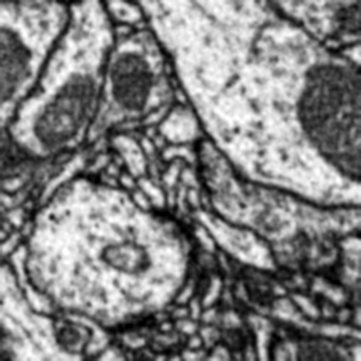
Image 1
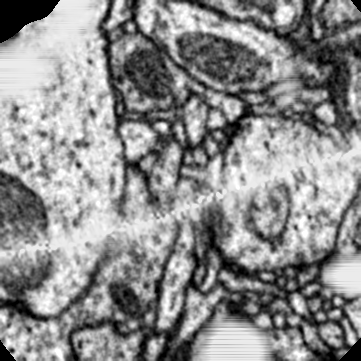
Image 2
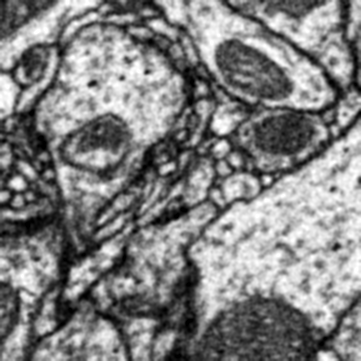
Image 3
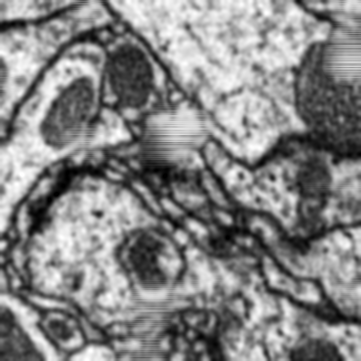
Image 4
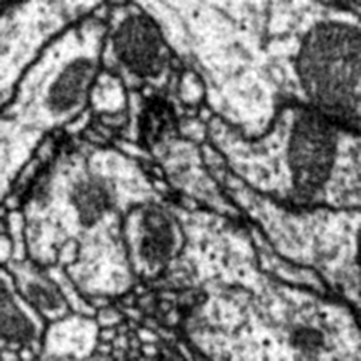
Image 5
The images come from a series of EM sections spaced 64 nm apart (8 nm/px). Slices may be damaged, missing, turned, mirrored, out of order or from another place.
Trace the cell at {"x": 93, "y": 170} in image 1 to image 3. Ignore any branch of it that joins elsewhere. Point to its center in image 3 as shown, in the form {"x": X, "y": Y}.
{"x": 203, "y": 108}

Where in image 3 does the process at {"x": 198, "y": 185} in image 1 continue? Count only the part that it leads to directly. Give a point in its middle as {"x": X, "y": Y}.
{"x": 200, "y": 175}

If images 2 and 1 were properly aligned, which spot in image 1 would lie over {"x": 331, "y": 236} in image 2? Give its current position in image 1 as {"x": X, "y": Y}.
{"x": 103, "y": 316}

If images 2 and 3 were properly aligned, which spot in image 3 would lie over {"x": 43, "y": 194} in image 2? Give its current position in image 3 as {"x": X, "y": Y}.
{"x": 251, "y": 292}

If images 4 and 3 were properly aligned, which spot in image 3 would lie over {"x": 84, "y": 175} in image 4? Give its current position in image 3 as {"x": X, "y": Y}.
{"x": 187, "y": 85}

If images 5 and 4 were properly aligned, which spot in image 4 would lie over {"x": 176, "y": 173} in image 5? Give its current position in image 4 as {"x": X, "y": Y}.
{"x": 180, "y": 198}

